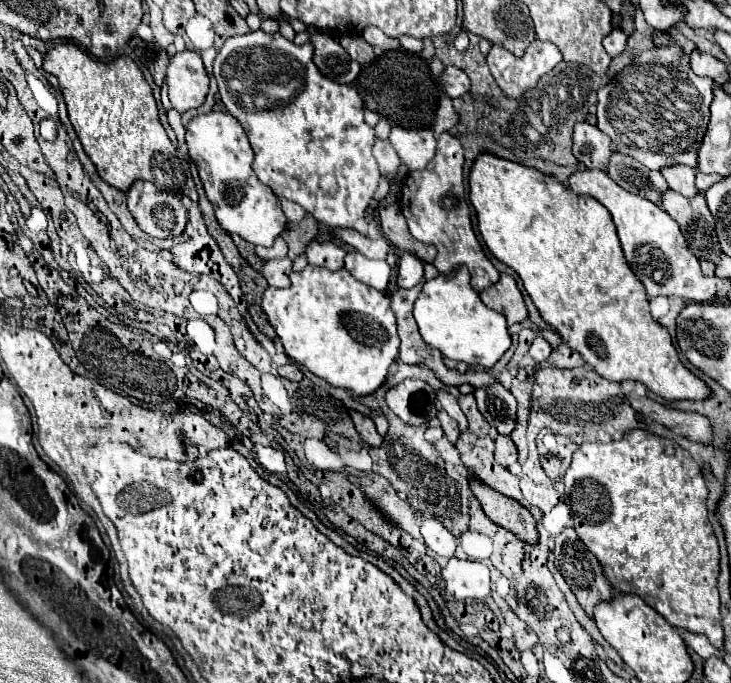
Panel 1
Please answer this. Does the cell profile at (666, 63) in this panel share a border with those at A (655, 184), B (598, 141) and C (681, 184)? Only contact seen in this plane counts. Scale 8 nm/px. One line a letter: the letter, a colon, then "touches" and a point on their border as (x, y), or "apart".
A: touches (636, 160)
B: touches (606, 135)
C: touches (680, 164)

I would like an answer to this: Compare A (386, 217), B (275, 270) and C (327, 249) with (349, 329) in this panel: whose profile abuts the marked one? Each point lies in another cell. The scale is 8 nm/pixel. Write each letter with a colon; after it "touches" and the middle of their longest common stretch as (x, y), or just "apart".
A: apart
B: touches (284, 287)
C: touches (326, 267)

